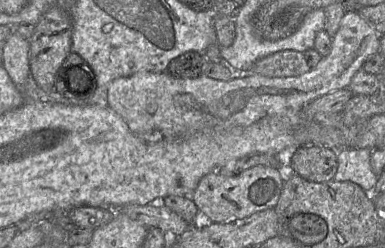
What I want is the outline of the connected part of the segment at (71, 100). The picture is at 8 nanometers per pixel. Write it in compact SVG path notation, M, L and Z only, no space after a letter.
M70 52L56 74L55 92L69 104L87 104L96 86L97 80L89 65L78 54Z

